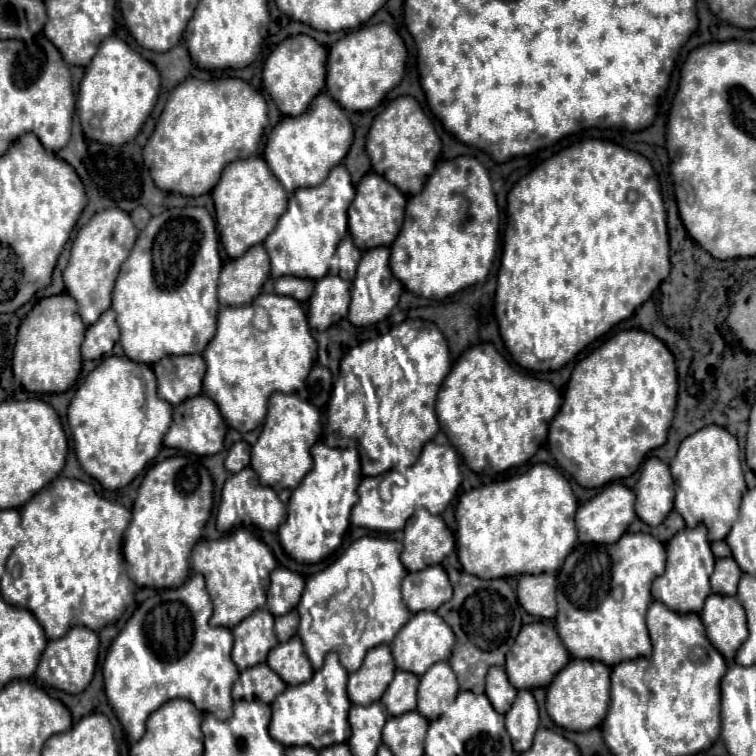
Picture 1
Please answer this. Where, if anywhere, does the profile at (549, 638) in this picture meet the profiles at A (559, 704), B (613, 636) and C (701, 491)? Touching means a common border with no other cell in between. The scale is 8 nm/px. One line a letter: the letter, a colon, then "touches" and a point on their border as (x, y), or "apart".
A: touches (557, 673)
B: touches (561, 641)
C: apart

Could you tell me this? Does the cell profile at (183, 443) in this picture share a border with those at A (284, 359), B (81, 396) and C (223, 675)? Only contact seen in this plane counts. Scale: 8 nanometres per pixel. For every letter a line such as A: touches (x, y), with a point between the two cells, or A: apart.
A: touches (218, 409)
B: touches (168, 426)
C: apart

